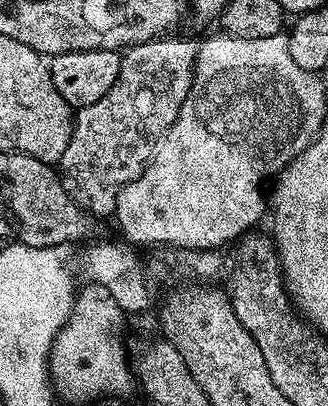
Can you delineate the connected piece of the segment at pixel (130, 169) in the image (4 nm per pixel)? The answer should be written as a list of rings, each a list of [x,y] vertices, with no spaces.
[[[171,34],[164,39],[150,40],[141,46],[126,49],[122,53],[121,70],[117,82],[113,82],[113,90],[109,90],[105,98],[93,102],[93,106],[85,106],[74,113],[71,138],[69,146],[65,146],[61,172],[64,177],[71,176],[71,196],[92,217],[110,217],[114,213],[121,190],[143,175],[189,94],[195,80],[195,59],[199,54],[200,41],[178,40],[177,37]]]

